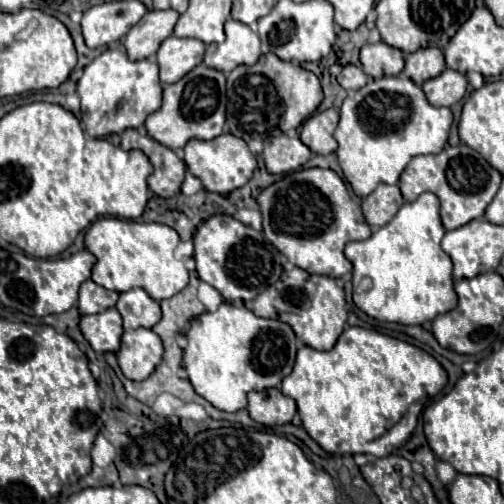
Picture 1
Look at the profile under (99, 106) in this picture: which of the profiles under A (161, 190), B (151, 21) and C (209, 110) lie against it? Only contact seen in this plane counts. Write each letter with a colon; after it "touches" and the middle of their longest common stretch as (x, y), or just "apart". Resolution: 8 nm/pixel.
A: touches (130, 128)
B: touches (134, 60)
C: touches (157, 109)

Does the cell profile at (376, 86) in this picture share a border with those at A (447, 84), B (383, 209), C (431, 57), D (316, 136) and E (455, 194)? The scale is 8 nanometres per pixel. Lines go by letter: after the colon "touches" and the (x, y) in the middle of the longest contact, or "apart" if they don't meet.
A: touches (430, 102)
B: touches (377, 186)
C: touches (411, 80)
D: touches (334, 130)
E: touches (416, 156)

